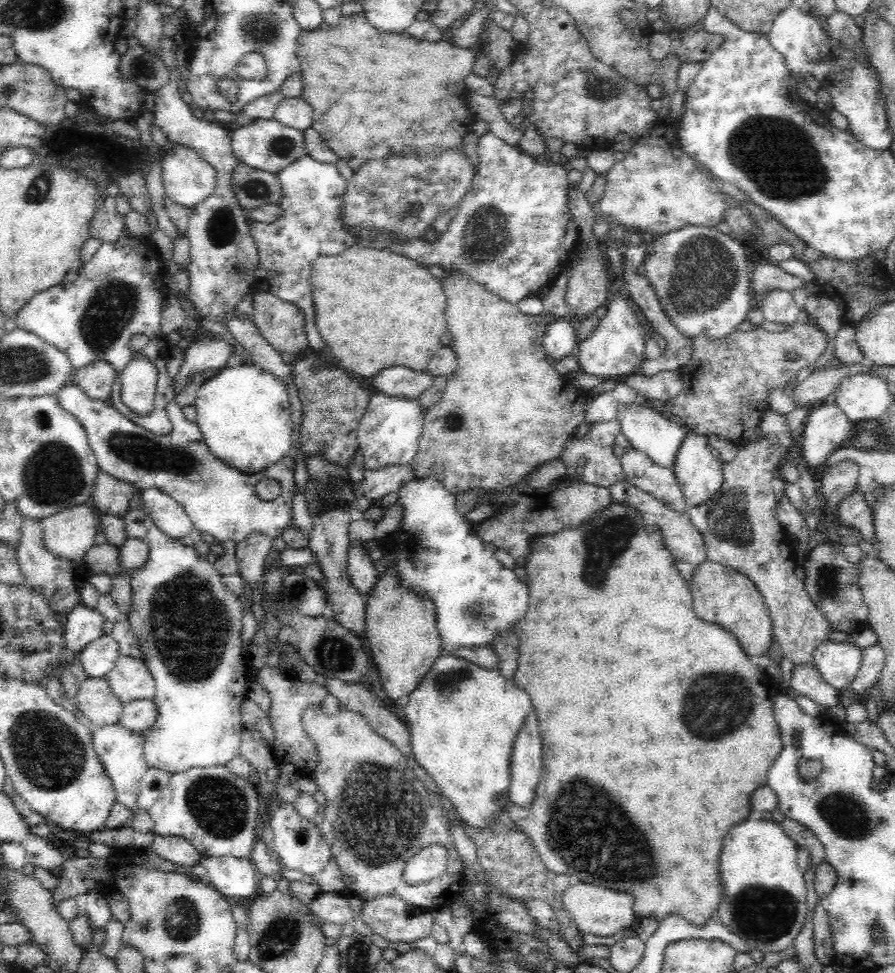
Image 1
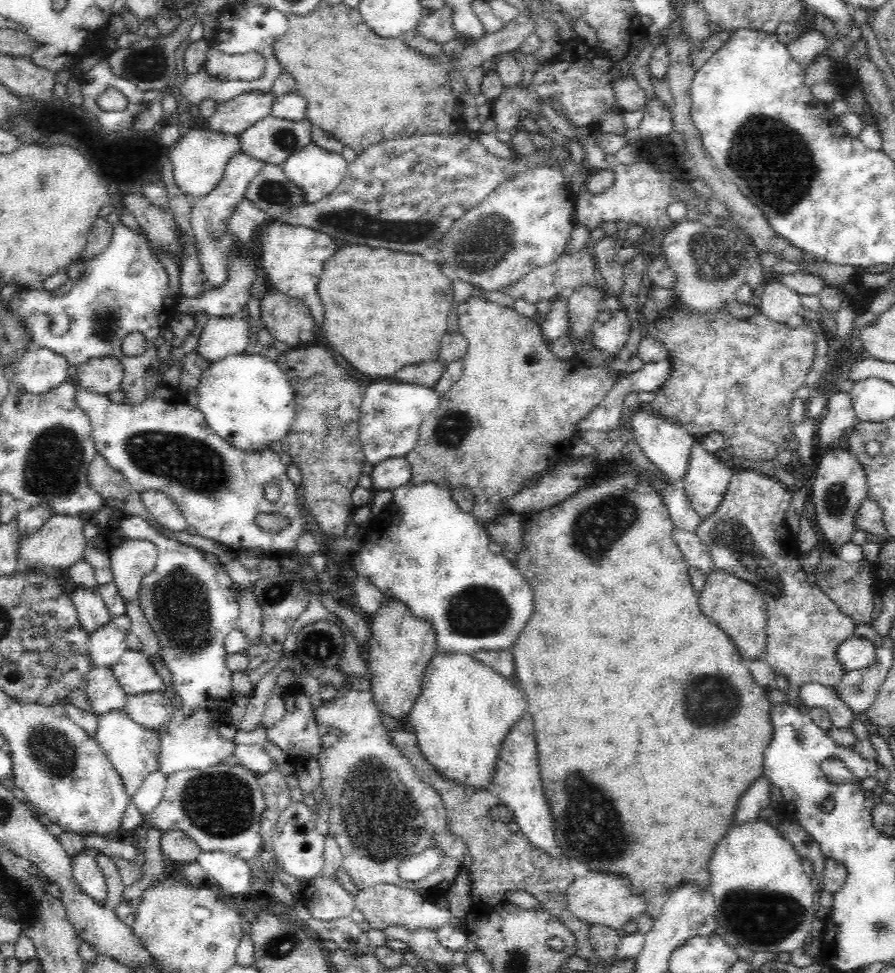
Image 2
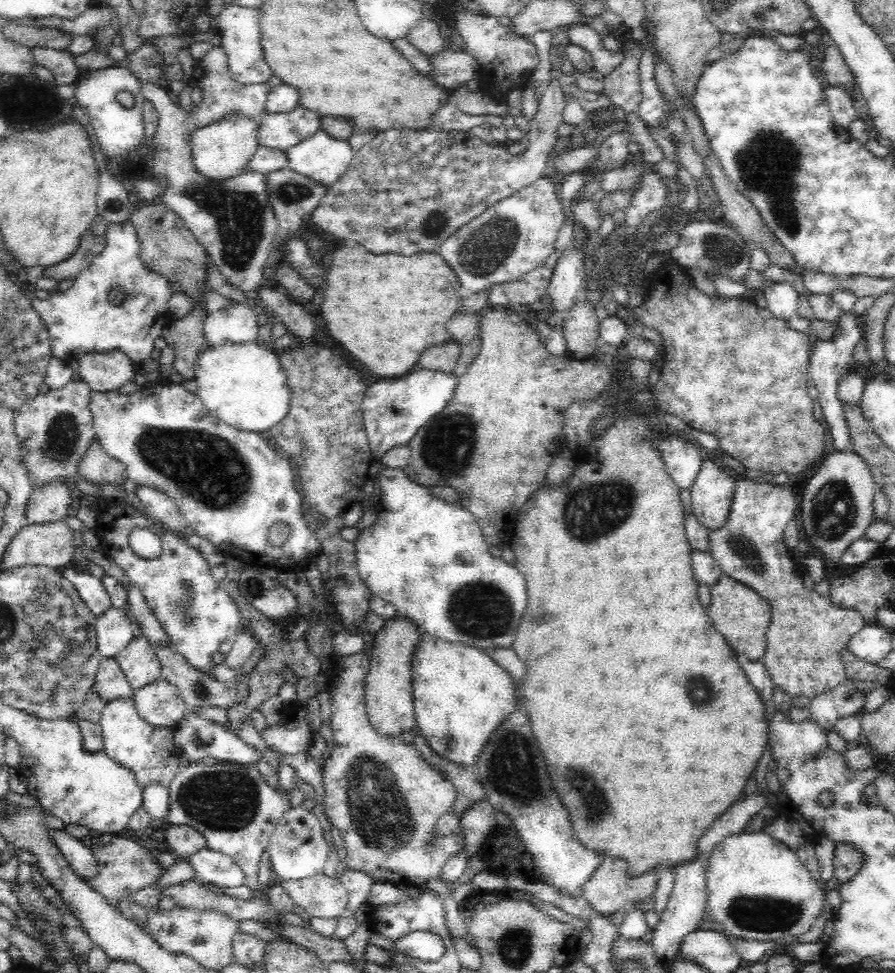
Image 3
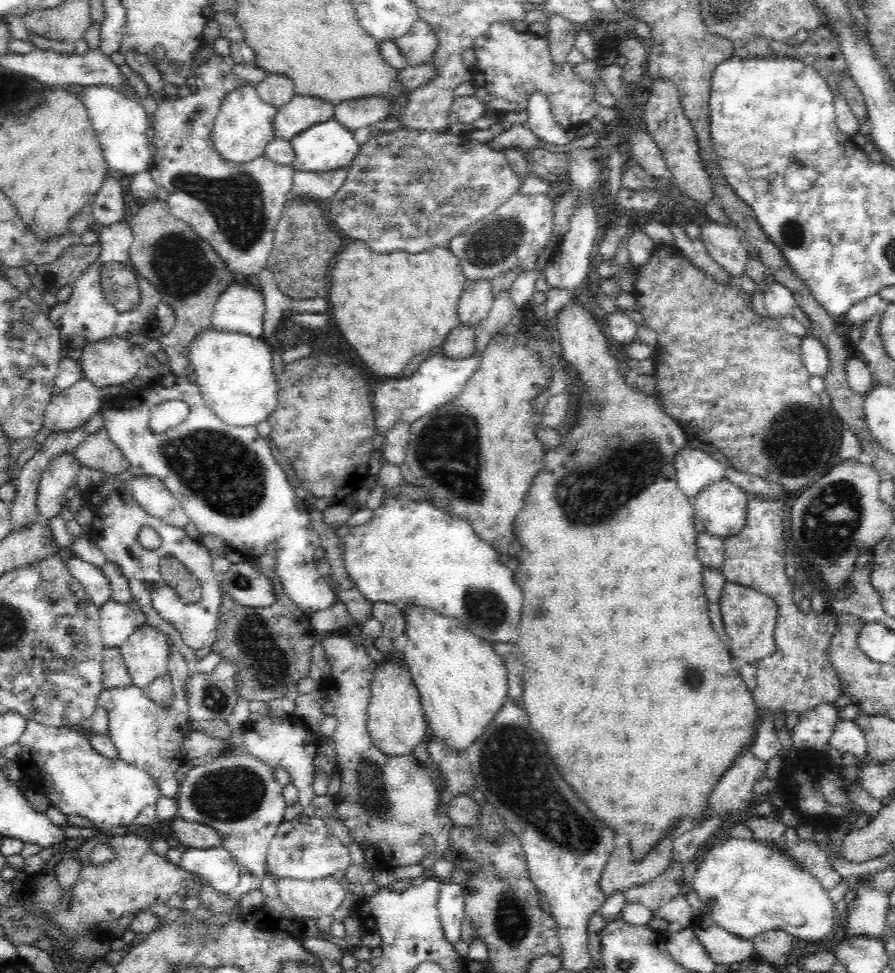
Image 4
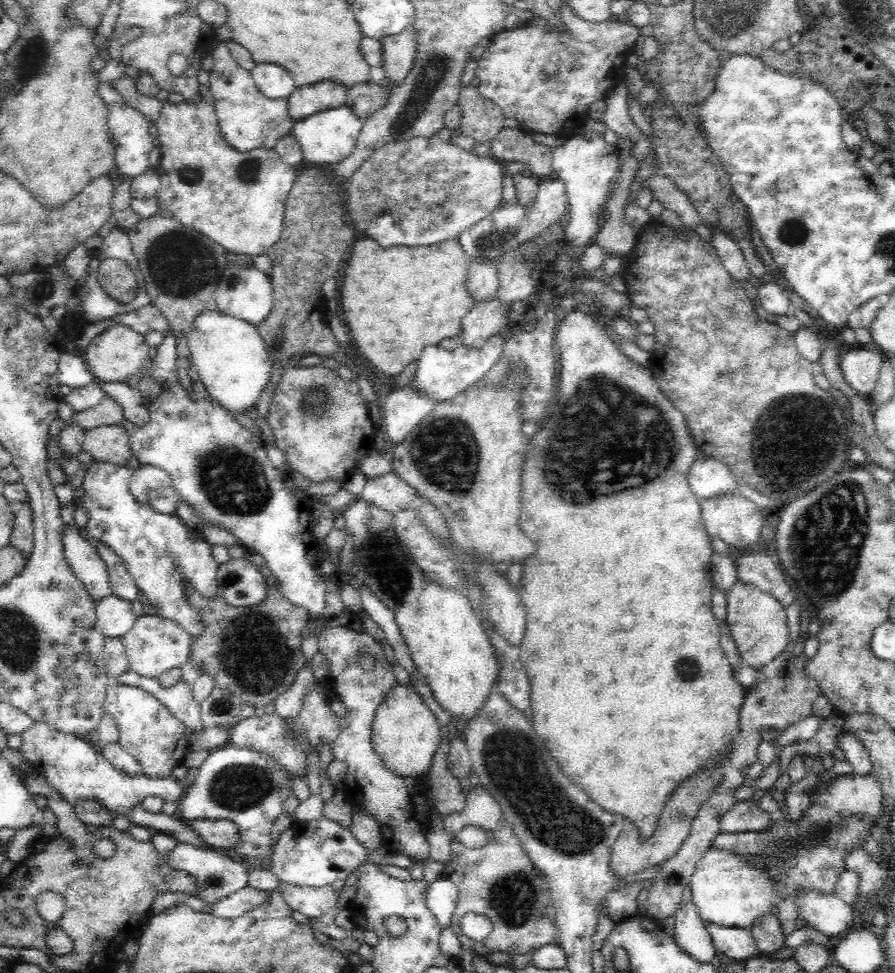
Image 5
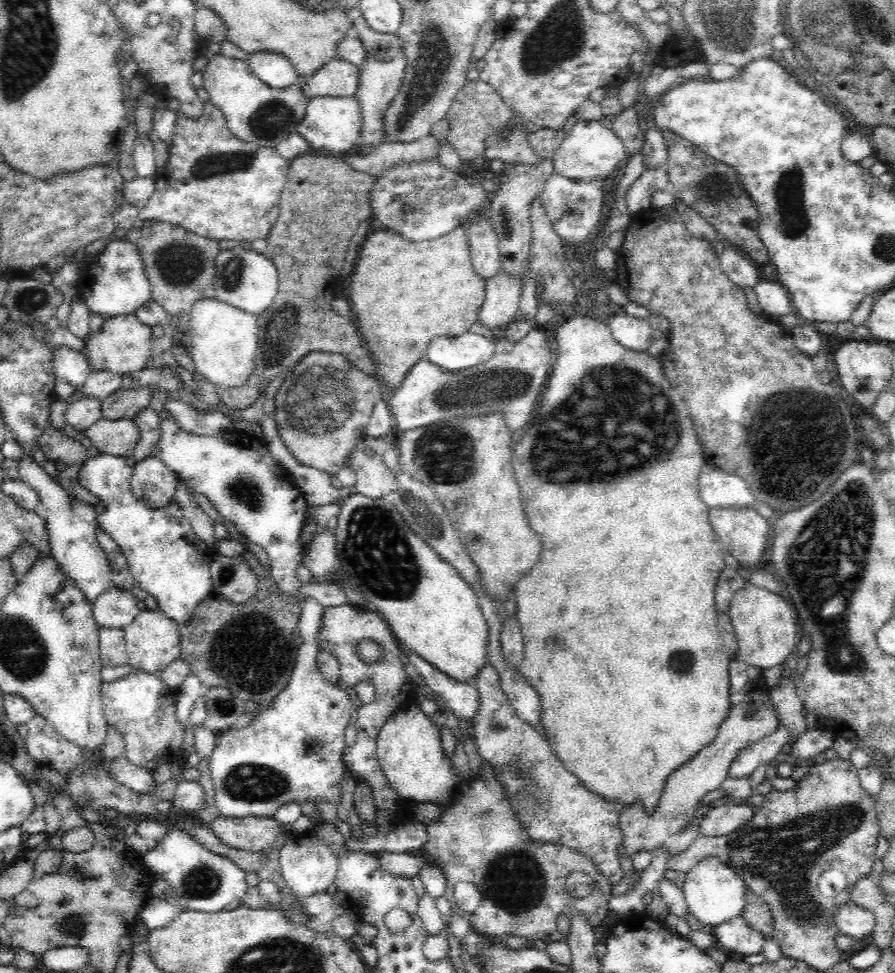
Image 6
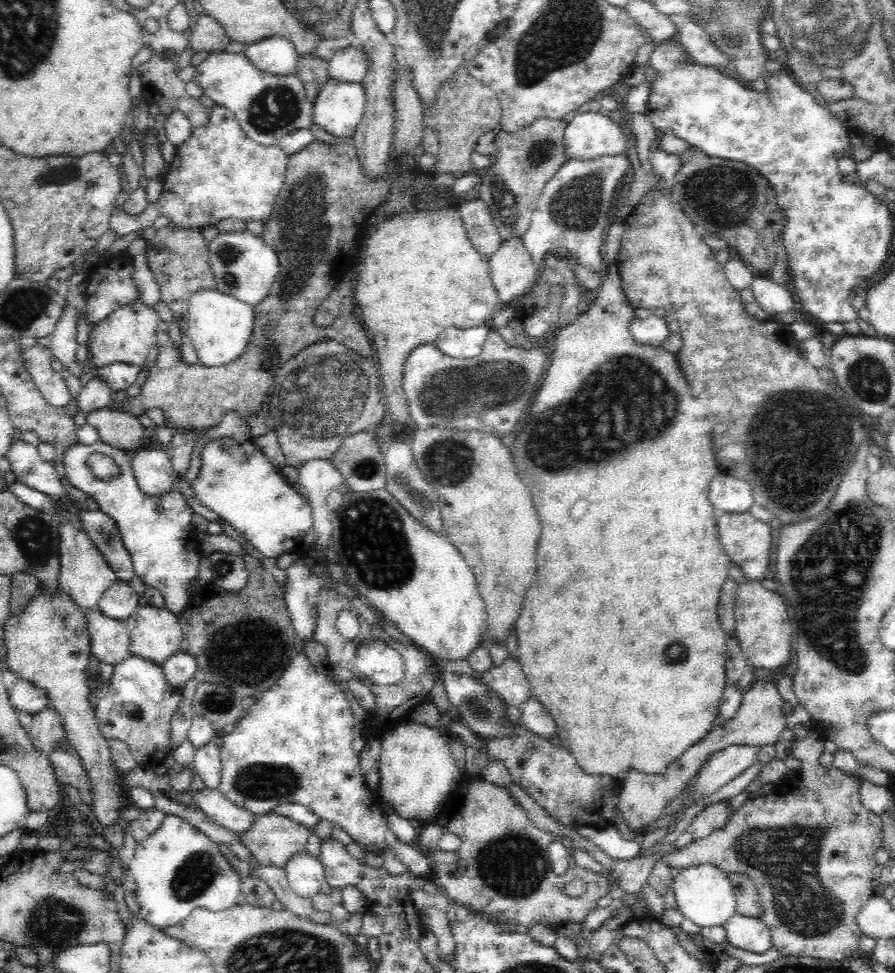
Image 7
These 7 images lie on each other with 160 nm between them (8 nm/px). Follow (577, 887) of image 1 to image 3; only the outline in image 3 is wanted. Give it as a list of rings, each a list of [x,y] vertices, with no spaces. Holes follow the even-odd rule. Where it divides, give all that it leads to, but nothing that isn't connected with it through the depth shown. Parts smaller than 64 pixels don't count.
[[[604,856],[600,866],[594,871],[590,880],[585,884],[582,894],[590,903],[590,906],[603,914],[610,916],[614,914],[618,908],[622,908],[624,904],[632,902],[641,903],[646,896],[650,896],[658,884],[658,869],[650,868],[646,872],[642,872],[640,876],[630,876],[627,872],[627,862],[625,858],[618,856]]]

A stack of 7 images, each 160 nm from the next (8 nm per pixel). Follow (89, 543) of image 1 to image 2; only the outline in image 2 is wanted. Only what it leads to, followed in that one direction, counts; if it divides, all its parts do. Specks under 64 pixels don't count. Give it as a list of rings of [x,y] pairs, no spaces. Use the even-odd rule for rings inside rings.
[[[52,515],[38,530],[20,536],[18,542],[18,562],[20,568],[32,569],[44,567],[60,570],[83,560],[86,538],[82,535],[82,526],[85,523],[78,515]]]

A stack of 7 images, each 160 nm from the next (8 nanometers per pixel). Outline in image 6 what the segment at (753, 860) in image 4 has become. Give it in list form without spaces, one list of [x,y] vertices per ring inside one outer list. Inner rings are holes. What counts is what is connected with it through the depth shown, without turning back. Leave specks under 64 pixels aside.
[[[708,857],[688,869],[683,886],[686,910],[690,911],[702,924],[714,929],[720,924],[742,914],[745,904],[746,883],[716,857]],[[852,902],[838,907],[833,919],[842,934],[855,939],[864,939],[866,936],[870,936],[877,926],[873,912]]]

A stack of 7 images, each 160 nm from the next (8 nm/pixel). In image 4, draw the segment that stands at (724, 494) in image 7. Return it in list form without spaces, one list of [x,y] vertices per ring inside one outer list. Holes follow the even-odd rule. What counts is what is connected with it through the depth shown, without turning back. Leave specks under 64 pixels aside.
[[[686,447],[674,461],[678,486],[686,497],[694,500],[702,490],[725,479],[726,465],[705,453],[703,447]]]

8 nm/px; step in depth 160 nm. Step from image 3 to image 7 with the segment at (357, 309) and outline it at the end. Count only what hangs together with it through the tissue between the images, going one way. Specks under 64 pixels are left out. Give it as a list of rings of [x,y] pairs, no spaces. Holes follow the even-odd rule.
[[[413,205],[407,208],[400,208],[392,217],[375,223],[374,234],[363,243],[366,254],[363,256],[363,263],[357,266],[357,279],[354,281],[354,298],[356,298],[356,304],[362,308],[362,326],[365,331],[376,336],[376,340],[372,340],[372,342],[376,342],[376,344],[373,344],[374,356],[379,364],[379,380],[380,384],[382,384],[382,396],[383,400],[388,405],[388,414],[390,414],[390,418],[392,418],[394,424],[396,424],[397,429],[405,426],[413,426],[402,386],[403,366],[410,352],[413,352],[413,349],[416,348],[418,344],[428,344],[428,342],[435,343],[438,334],[445,328],[454,326],[456,328],[472,328],[484,324],[489,325],[493,314],[496,314],[501,307],[501,302],[499,302],[497,298],[498,291],[496,291],[496,287],[494,287],[494,283],[492,283],[492,278],[490,277],[489,258],[482,255],[482,253],[478,253],[478,250],[474,249],[474,245],[472,245],[472,241],[470,241],[468,237],[464,222],[457,208],[442,206],[442,208],[434,208],[434,210],[422,209],[423,208],[419,210],[413,207]]]

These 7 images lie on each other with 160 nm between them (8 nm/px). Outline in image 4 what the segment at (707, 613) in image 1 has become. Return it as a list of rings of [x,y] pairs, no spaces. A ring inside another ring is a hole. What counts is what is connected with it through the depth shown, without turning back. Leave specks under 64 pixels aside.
[[[727,582],[719,607],[725,631],[729,636],[728,644],[732,655],[740,655],[747,663],[756,664],[776,652],[774,635],[778,607],[773,598],[753,588]]]

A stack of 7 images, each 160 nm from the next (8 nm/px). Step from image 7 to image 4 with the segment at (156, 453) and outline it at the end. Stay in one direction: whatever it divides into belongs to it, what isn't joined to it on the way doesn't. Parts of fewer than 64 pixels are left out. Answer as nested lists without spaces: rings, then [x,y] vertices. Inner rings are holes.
[[[157,476],[129,477],[127,481],[136,502],[166,524],[184,528],[189,516],[183,506]]]

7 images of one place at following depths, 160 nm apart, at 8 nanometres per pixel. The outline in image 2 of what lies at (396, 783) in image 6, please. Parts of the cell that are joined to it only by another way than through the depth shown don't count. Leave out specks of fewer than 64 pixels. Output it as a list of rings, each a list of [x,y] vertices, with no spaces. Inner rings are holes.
[[[388,599],[372,615],[371,637],[366,644],[366,663],[375,708],[384,717],[402,721],[410,716],[421,692],[422,676],[437,650],[434,627],[414,616],[402,602]]]

